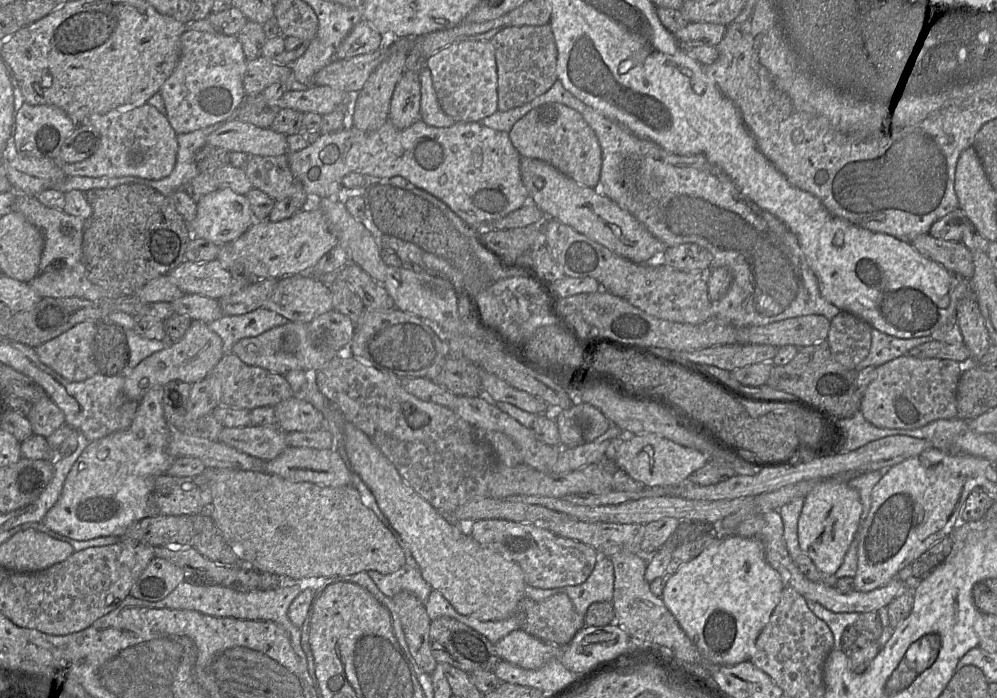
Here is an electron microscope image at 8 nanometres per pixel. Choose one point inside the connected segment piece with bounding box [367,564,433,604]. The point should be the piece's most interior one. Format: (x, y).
(409, 579)

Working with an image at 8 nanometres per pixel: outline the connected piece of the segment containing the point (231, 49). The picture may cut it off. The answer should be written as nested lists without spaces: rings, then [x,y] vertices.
[[[186,30],[181,36],[180,43],[179,62],[160,89],[166,117],[176,134],[192,132],[233,118],[235,111],[246,97],[243,78],[248,62],[237,36]]]

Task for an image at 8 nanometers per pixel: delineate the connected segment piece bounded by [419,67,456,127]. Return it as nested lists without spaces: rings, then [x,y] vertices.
[[[424,67],[420,73],[420,118],[427,125],[434,127],[449,127],[456,121],[444,113],[441,109],[435,89],[433,87],[432,75],[429,68]]]

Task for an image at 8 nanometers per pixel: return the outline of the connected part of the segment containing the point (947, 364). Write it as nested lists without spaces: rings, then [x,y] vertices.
[[[908,354],[876,368],[875,378],[861,396],[859,412],[879,428],[916,429],[940,419],[957,417],[956,390],[964,367],[950,359],[920,359]]]

